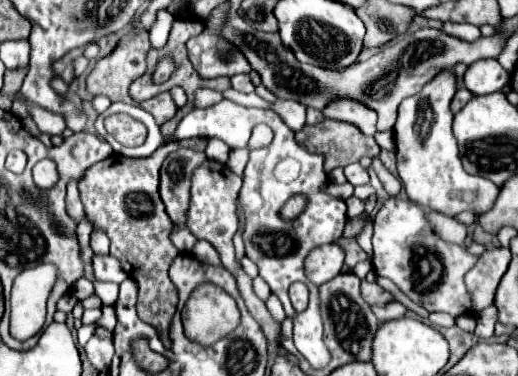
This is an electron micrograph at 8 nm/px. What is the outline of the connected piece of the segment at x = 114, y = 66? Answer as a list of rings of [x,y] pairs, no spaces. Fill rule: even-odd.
[[[139,30],[135,32],[131,38],[121,38],[121,42],[115,46],[113,52],[109,52],[105,58],[99,58],[91,70],[91,74],[87,76],[87,92],[97,96],[97,94],[103,94],[107,96],[111,102],[115,100],[123,100],[123,102],[131,102],[133,98],[129,96],[129,84],[139,78],[147,64],[145,64],[145,56],[147,56],[147,50],[151,48],[149,44],[149,32],[147,30]]]

